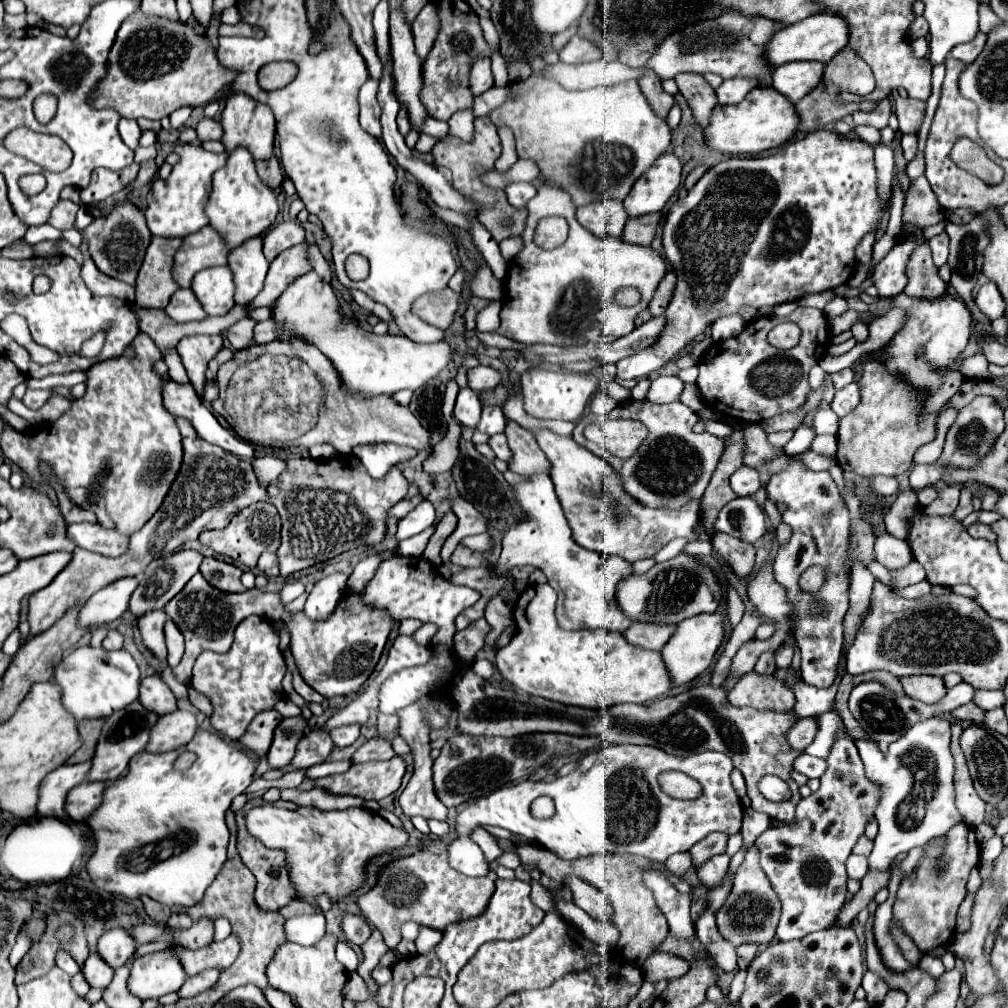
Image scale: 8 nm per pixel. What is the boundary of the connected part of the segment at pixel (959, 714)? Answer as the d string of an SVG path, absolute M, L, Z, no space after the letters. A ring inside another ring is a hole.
M966 704L962 708L956 708L952 714L950 714L954 720L968 720L972 724L982 724L982 718L984 718L984 710L978 708L976 704Z

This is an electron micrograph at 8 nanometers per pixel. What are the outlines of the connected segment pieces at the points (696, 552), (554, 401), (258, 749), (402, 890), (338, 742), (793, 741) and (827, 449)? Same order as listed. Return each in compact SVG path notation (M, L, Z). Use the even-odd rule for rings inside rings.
M704 540L704 542L690 542L686 544L684 548L688 554L692 556L708 556L712 552L712 542L710 540Z
M530 368L522 374L522 396L524 396L524 410L534 418L556 418L556 420L568 420L576 422L588 400L592 398L588 394L588 380L582 374L570 374L570 372L554 372L544 368Z
M266 710L260 712L252 722L250 728L246 730L246 736L240 738L240 744L250 748L256 756L264 756L272 744L272 734L274 728L282 722L282 714L276 710Z
M428 840L422 852L388 864L382 870L378 884L368 894L358 894L358 906L362 916L382 932L388 948L396 950L402 940L400 926L408 920L430 926L434 930L444 930L458 920L472 920L474 916L480 916L480 912L490 902L490 896L494 894L494 882L494 872L482 878L462 876L450 868L446 846Z
M352 724L352 726L340 726L336 730L330 732L330 738L334 742L334 746L338 748L346 748L350 744L354 744L360 736L360 726L358 724Z
M802 718L802 720L796 720L794 726L790 728L790 732L786 732L786 740L788 744L802 752L816 736L816 720L814 718Z
M816 436L812 450L822 452L826 456L834 456L836 454L836 436Z

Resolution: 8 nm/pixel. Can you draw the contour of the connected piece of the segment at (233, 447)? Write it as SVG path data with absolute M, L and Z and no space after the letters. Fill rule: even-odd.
M168 380L162 388L162 398L166 412L174 418L188 420L202 440L216 444L226 452L240 456L242 460L254 458L254 448L216 420L216 416L198 398L192 384L178 384L174 380Z

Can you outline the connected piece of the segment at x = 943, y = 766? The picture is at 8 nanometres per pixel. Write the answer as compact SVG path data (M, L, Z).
M944 716L922 720L912 726L900 740L888 746L888 752L882 752L874 740L856 740L856 748L866 766L866 776L880 786L880 802L876 808L878 836L874 840L874 850L868 856L870 870L886 870L894 862L894 856L908 852L910 848L924 846L932 838L944 836L954 824L962 822L962 816L954 804L954 758L950 752L950 720Z

